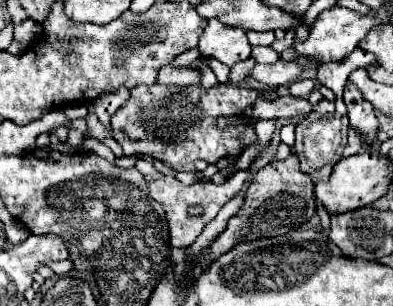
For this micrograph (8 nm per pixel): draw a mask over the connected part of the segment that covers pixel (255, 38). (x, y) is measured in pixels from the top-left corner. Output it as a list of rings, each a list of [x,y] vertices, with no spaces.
[[[247,31],[247,37],[249,37],[251,45],[271,45],[275,41],[275,33],[273,31],[271,33],[267,33],[267,31],[263,31],[263,33]]]

